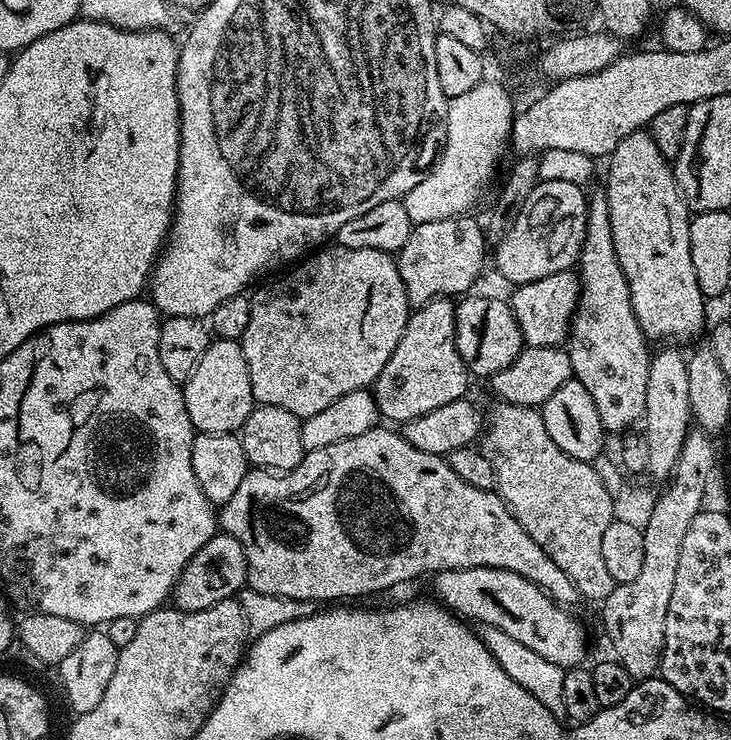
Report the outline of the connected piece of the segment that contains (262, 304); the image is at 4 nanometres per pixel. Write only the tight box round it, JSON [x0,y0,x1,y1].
[239,246,410,422]

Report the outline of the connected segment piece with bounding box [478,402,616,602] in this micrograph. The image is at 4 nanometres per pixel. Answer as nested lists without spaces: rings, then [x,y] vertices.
[[[493,403],[492,409],[486,412],[486,431],[478,441],[482,454],[486,454],[490,466],[494,466],[496,475],[495,491],[504,499],[504,504],[514,514],[514,518],[546,550],[546,554],[574,582],[581,597],[586,601],[603,602],[616,589],[614,578],[606,571],[606,562],[602,562],[602,534],[606,534],[606,526],[614,518],[612,504],[614,497],[602,486],[598,474],[587,460],[570,458],[558,446],[554,446],[554,438],[546,434],[546,422],[542,422],[539,411],[535,408],[518,406],[517,404]]]

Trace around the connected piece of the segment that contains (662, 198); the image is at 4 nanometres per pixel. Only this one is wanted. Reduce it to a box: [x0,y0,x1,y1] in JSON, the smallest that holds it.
[606,130,706,342]

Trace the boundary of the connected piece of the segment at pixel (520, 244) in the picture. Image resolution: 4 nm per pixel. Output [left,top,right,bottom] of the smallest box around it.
[495,181,588,286]

